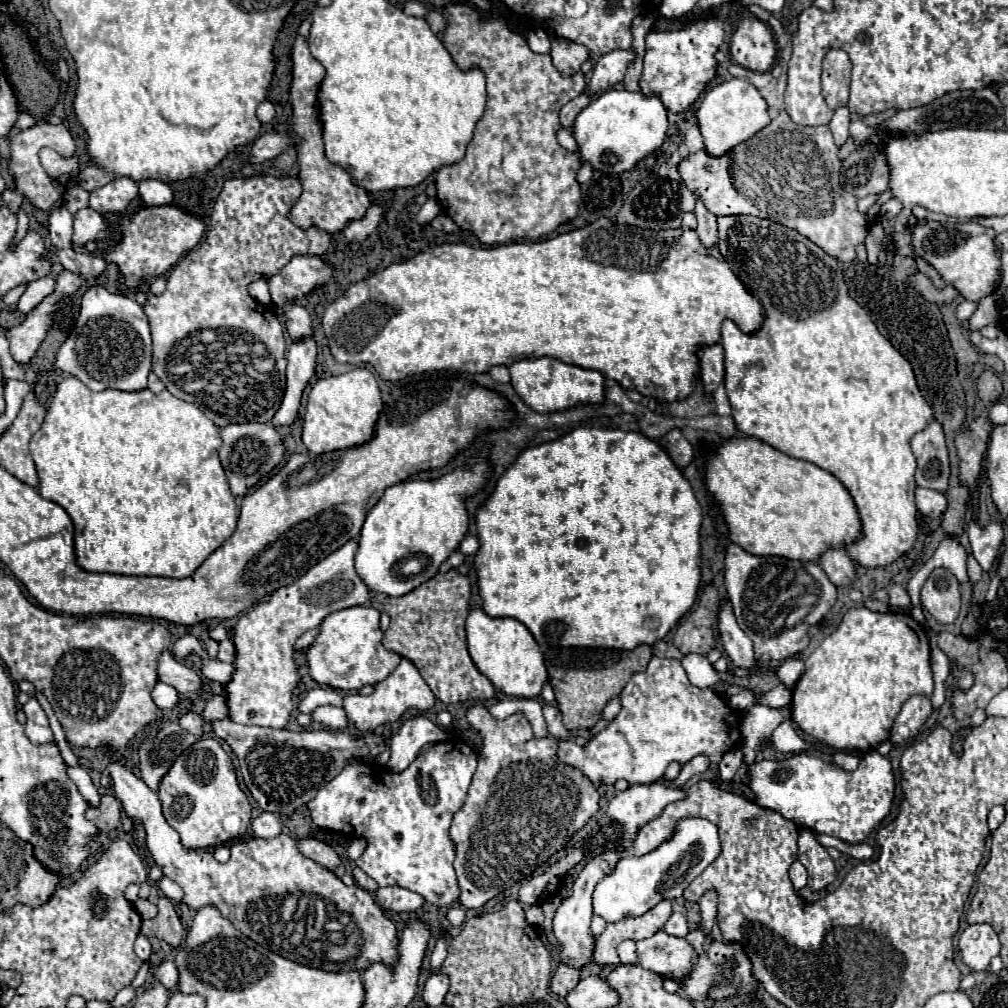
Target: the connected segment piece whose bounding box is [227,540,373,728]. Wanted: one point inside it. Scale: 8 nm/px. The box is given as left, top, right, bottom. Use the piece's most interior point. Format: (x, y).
(260, 693)

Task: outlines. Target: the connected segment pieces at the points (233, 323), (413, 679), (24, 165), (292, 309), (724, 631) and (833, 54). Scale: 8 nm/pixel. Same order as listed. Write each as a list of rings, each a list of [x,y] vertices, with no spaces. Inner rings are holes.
[[[251,176],[227,180],[215,202],[205,240],[173,266],[163,294],[155,296],[147,292],[143,312],[153,338],[153,372],[173,396],[195,404],[219,428],[245,422],[271,422],[281,406],[287,366],[283,326],[267,306],[257,304],[249,296],[247,286],[253,280],[271,278],[293,256],[321,256],[329,248],[331,236],[327,232],[317,228],[301,230],[287,218],[301,190],[297,178]]]
[[[403,658],[401,664],[391,672],[391,676],[375,686],[373,694],[369,694],[369,696],[345,694],[341,708],[345,710],[351,728],[355,728],[359,732],[363,732],[363,730],[365,732],[373,732],[375,728],[379,728],[383,724],[397,722],[405,714],[405,710],[409,710],[409,708],[429,710],[429,708],[433,708],[433,704],[435,704],[435,696],[433,696],[431,688],[423,680],[423,676],[415,668],[415,664],[411,660]]]
[[[37,124],[33,128],[27,128],[27,130],[21,130],[21,128],[13,127],[13,130],[9,132],[9,150],[11,150],[11,158],[9,158],[9,174],[13,176],[15,180],[15,192],[19,192],[21,196],[25,196],[37,210],[41,212],[49,212],[55,202],[61,202],[63,200],[63,194],[65,194],[65,188],[61,182],[57,182],[55,178],[51,178],[41,162],[39,162],[39,150],[41,148],[51,148],[55,150],[59,156],[63,158],[71,158],[75,154],[75,140],[71,136],[71,132],[65,128],[65,126],[53,126],[53,124]]]
[[[289,302],[283,308],[285,308],[285,318],[287,318],[285,326],[287,326],[287,332],[289,332],[291,340],[299,340],[299,338],[305,338],[305,336],[313,334],[311,316],[305,310],[305,306],[301,306],[297,302]]]
[[[725,598],[719,608],[719,640],[723,644],[725,654],[733,660],[735,666],[741,668],[753,668],[755,656],[753,656],[753,642],[747,638],[747,634],[739,628],[731,602]]]
[[[831,48],[823,58],[822,94],[830,109],[846,106],[849,99],[851,60],[843,50]]]

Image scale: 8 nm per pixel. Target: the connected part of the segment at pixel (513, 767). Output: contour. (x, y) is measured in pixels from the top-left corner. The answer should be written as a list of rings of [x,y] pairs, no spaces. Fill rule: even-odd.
[[[475,704],[475,706],[469,706],[467,708],[467,720],[469,724],[483,736],[483,748],[481,748],[481,754],[479,754],[479,766],[477,766],[477,772],[473,776],[473,782],[471,782],[471,788],[469,788],[469,796],[463,804],[463,808],[453,816],[453,822],[451,822],[451,840],[455,842],[457,846],[457,858],[455,858],[455,870],[457,870],[457,878],[459,878],[459,886],[461,886],[461,904],[465,908],[481,908],[487,900],[495,898],[497,894],[501,894],[505,888],[511,888],[515,882],[531,876],[537,868],[541,868],[553,854],[557,854],[559,850],[563,850],[567,844],[569,844],[569,838],[573,834],[577,834],[587,822],[589,818],[593,818],[599,810],[599,792],[597,788],[593,786],[593,782],[581,772],[581,770],[575,770],[573,766],[567,766],[567,764],[561,764],[559,758],[557,758],[557,738],[535,738],[533,730],[531,730],[531,724],[527,722],[527,718],[523,714],[513,714],[505,720],[495,720],[489,710],[481,704]]]

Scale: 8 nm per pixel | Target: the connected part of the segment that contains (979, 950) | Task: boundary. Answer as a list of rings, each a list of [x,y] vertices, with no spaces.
[[[969,924],[959,936],[959,950],[963,962],[977,972],[989,970],[989,962],[999,954],[997,932],[989,924]]]

